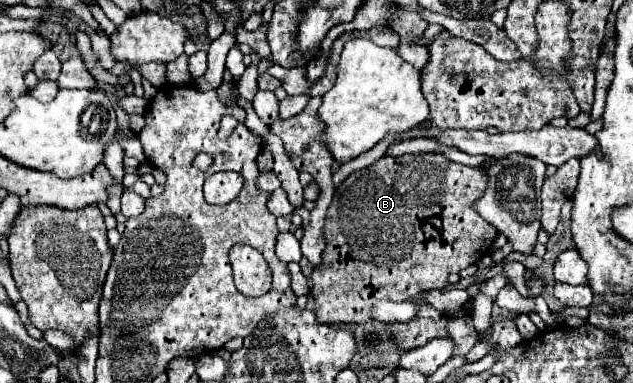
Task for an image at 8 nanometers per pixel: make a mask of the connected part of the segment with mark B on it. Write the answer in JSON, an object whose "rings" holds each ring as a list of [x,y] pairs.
{"rings":[[[420,153],[420,155],[402,155],[402,157],[382,157],[378,159],[374,165],[360,169],[356,173],[352,173],[334,193],[332,205],[328,207],[326,213],[326,223],[324,223],[324,239],[326,239],[326,247],[322,251],[322,263],[318,267],[314,267],[310,281],[312,281],[312,297],[314,297],[314,313],[316,319],[324,325],[364,325],[372,319],[372,307],[374,303],[388,299],[388,301],[408,301],[408,299],[420,299],[424,297],[426,291],[432,289],[444,289],[448,285],[448,275],[450,273],[460,273],[462,269],[466,269],[468,265],[476,263],[494,243],[498,231],[494,231],[494,227],[490,227],[490,223],[486,223],[478,213],[474,213],[472,203],[476,201],[476,197],[480,197],[480,193],[486,189],[486,175],[476,169],[476,167],[466,167],[454,161],[448,161],[444,155],[440,153]]]}

